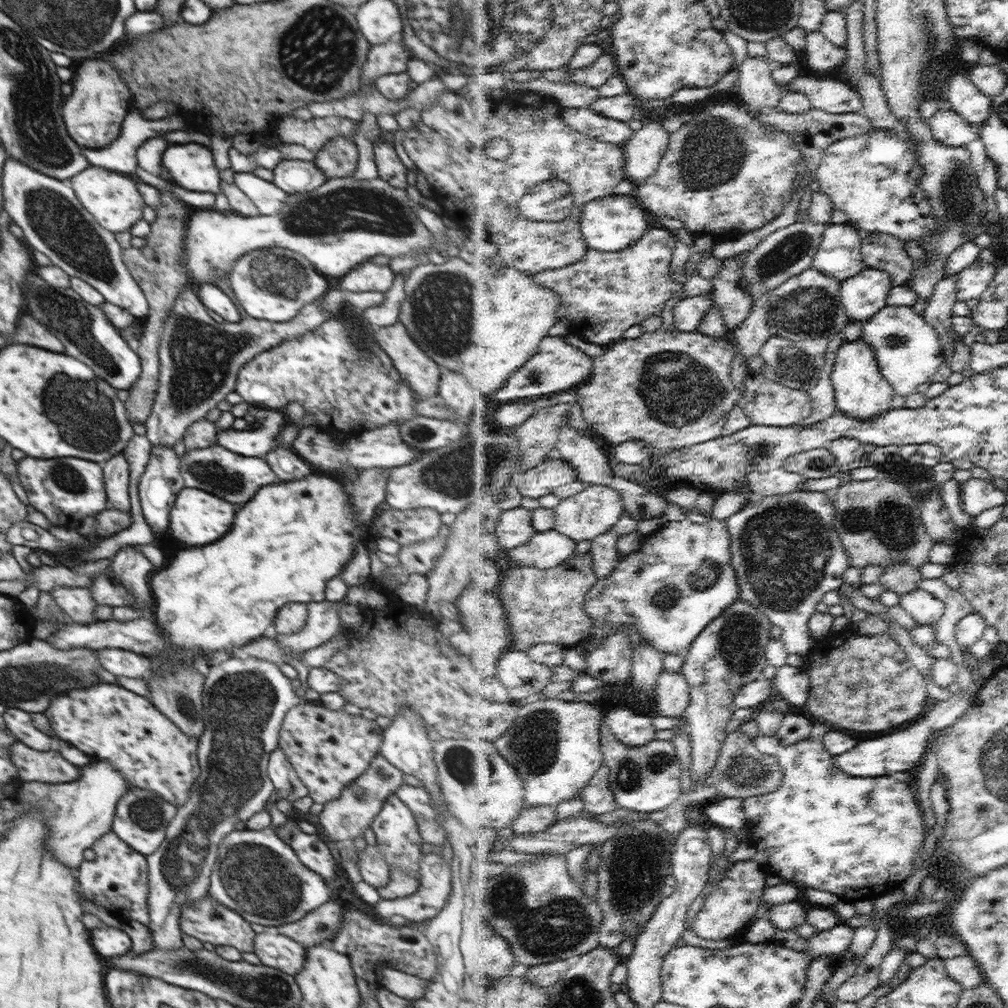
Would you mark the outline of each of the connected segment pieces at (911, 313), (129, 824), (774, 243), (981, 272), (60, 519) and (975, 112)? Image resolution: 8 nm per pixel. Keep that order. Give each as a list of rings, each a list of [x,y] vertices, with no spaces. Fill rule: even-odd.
[[[888,306],[870,321],[864,321],[862,329],[861,337],[876,347],[882,373],[894,385],[896,395],[908,396],[918,391],[918,386],[928,383],[928,378],[932,378],[944,362],[944,347],[937,329],[926,322],[914,306]]]
[[[133,786],[132,790],[122,794],[122,798],[118,800],[115,806],[112,831],[132,850],[148,857],[156,852],[156,849],[166,838],[166,827],[176,815],[176,811],[177,808],[174,805],[154,791]]]
[[[811,218],[802,222],[798,220],[792,225],[776,230],[758,244],[744,260],[744,281],[755,301],[761,300],[770,290],[780,288],[789,278],[814,267],[814,260],[821,249],[828,225],[830,224],[814,222]]]
[[[980,260],[962,269],[958,274],[956,288],[957,301],[968,301],[972,298],[981,298],[982,293],[994,279],[998,263],[986,263]]]
[[[28,456],[19,460],[17,464],[19,477],[17,482],[24,487],[29,505],[44,514],[51,525],[67,526],[72,520],[74,526],[78,526],[87,516],[96,516],[108,509],[109,502],[100,463],[84,458],[38,460]]]
[[[956,72],[954,78],[950,79],[946,94],[952,109],[973,126],[981,126],[990,116],[991,97],[980,92],[968,74]]]

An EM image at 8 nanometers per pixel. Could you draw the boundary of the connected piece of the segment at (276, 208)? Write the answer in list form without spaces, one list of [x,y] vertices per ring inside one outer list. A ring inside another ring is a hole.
[[[234,173],[234,184],[254,202],[262,216],[278,214],[284,208],[289,195],[272,181],[262,180],[254,173]]]

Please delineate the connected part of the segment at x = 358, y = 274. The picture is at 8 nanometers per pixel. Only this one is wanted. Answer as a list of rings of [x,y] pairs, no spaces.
[[[368,260],[344,275],[340,280],[340,290],[388,294],[395,278],[396,273],[389,265],[378,265]]]

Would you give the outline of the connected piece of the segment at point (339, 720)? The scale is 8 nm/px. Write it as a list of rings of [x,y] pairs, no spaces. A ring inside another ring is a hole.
[[[310,702],[293,706],[288,710],[279,736],[280,749],[286,753],[296,775],[308,788],[309,797],[318,804],[336,800],[350,782],[366,772],[371,760],[379,754],[381,744],[382,737],[376,721],[368,720],[362,715],[350,715],[344,709],[331,710],[324,705],[313,705]]]

